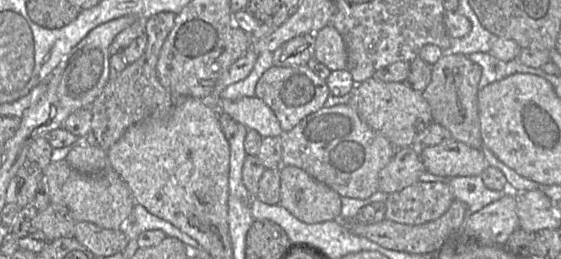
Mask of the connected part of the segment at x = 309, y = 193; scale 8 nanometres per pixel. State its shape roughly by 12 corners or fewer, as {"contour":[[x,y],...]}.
{"contour":[[280,167],[280,205],[307,224],[340,219],[341,196]]}

